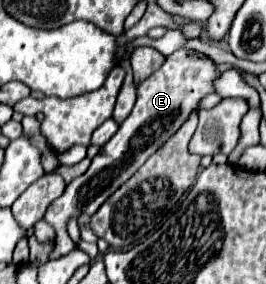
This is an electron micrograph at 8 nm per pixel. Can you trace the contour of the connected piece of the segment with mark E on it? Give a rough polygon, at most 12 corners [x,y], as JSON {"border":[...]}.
{"border":[[188,48],[138,84],[136,106],[52,202],[48,260],[186,120],[220,78]]}

